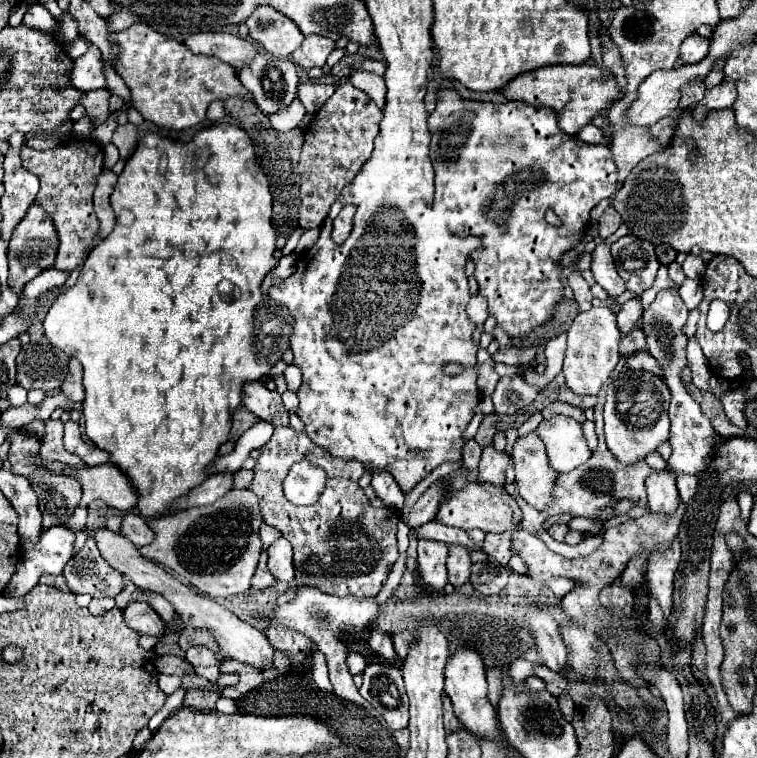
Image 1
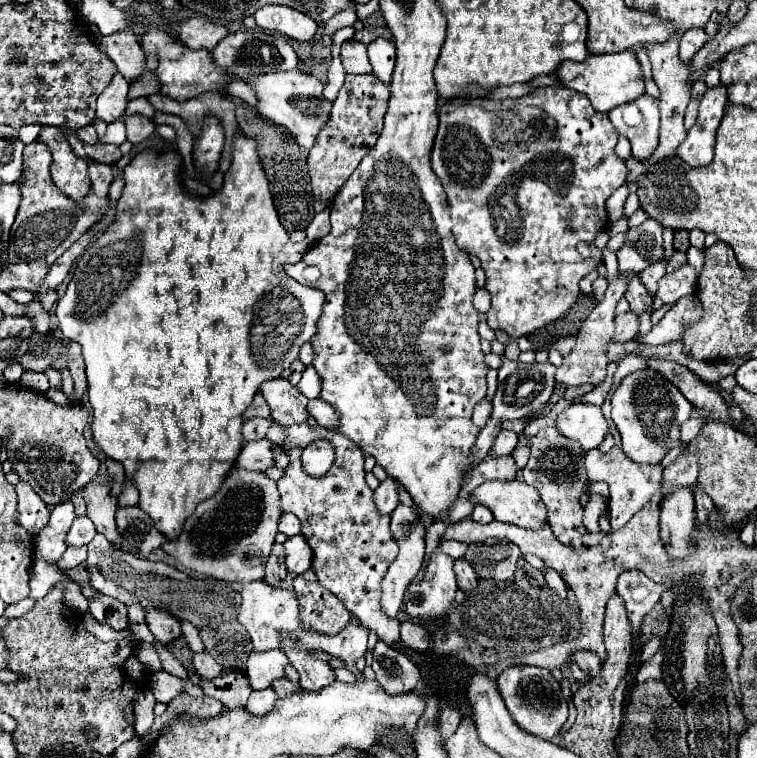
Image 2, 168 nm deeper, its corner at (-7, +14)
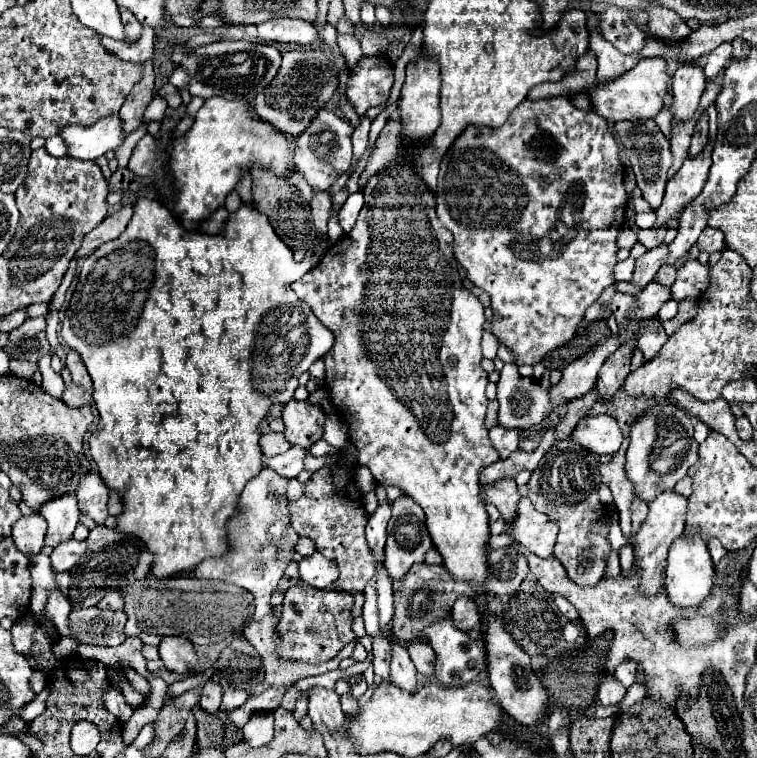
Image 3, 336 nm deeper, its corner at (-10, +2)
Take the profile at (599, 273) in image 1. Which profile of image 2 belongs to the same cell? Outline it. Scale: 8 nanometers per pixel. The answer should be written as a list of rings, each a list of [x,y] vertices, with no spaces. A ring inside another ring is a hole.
[[[630,278],[628,290],[626,290],[626,300],[630,302],[630,310],[640,316],[642,312],[652,312],[652,296],[648,296],[646,288],[642,286],[640,278]]]

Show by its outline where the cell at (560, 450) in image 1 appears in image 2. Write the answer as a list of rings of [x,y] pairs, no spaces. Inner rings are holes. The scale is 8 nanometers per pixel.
[[[570,404],[558,418],[558,430],[566,438],[578,440],[584,450],[592,450],[606,438],[608,422],[598,406]]]

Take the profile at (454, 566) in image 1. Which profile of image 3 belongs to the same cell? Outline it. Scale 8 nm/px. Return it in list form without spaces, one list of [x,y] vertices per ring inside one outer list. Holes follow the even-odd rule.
[[[471,596],[457,598],[455,604],[453,604],[453,620],[457,622],[457,628],[463,630],[463,632],[475,628],[479,624],[479,620],[481,620],[477,602]]]

